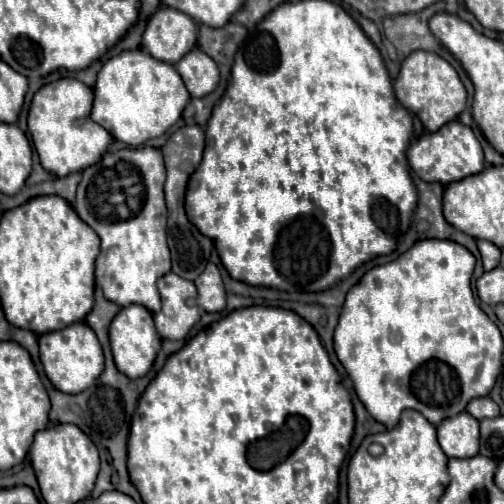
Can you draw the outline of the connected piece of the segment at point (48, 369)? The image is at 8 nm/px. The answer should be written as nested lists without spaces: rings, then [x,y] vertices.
[[[86,322],[70,324],[62,330],[46,332],[40,336],[40,360],[50,382],[66,394],[78,394],[94,384],[94,380],[104,370],[102,346],[94,334],[94,330]]]

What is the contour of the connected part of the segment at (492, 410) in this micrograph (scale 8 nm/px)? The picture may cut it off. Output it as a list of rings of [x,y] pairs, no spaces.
[[[480,396],[480,398],[472,398],[470,402],[468,402],[468,406],[466,406],[466,410],[474,416],[474,418],[478,418],[478,420],[482,420],[482,418],[488,418],[488,416],[498,416],[500,414],[500,410],[498,410],[498,404],[490,398],[490,396]]]

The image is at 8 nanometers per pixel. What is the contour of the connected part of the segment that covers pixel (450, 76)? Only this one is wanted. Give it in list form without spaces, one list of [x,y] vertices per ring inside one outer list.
[[[412,52],[402,62],[400,76],[394,80],[394,92],[404,108],[418,114],[428,132],[440,130],[446,122],[458,118],[460,112],[466,108],[466,88],[462,86],[456,70],[452,68],[452,64],[448,64],[434,52]]]

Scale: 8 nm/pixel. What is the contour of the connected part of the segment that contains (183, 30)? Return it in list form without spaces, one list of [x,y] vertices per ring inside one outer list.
[[[162,6],[146,24],[142,48],[150,56],[156,56],[156,60],[176,64],[184,52],[190,52],[196,46],[196,34],[198,26],[188,14]]]

